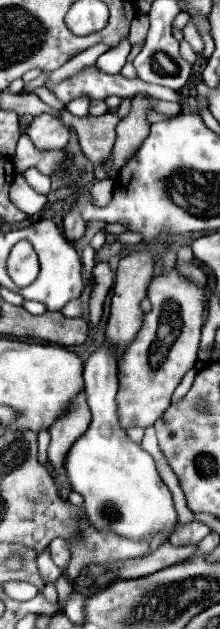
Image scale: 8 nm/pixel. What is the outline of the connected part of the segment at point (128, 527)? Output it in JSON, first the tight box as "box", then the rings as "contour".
{"box":[67,342,177,540],"contour":[[[107,342],[101,344],[85,362],[85,394],[93,422],[67,454],[67,476],[73,490],[83,494],[87,520],[93,528],[131,540],[157,536],[161,532],[171,534],[177,526],[171,492],[159,478],[153,458],[139,444],[133,444],[125,432],[119,432],[117,426],[117,362],[117,350]]]}

